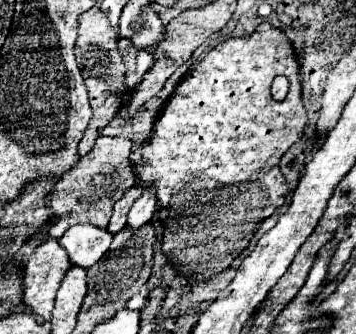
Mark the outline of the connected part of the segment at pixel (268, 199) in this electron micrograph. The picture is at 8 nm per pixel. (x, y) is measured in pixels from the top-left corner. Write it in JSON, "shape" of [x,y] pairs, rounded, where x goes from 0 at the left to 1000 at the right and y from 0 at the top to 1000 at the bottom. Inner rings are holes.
{"shape":[[[756,66],[722,78],[699,108],[643,114],[604,144],[593,144],[576,174],[508,240],[508,251],[480,281],[463,329],[452,335],[435,401],[396,455],[396,485],[379,491],[379,521],[390,551],[357,569],[357,581],[323,611],[317,647],[301,689],[312,701],[351,683],[368,611],[419,563],[435,557],[458,617],[463,659],[463,772],[480,802],[525,832],[559,838],[553,826],[570,802],[559,784],[576,760],[581,772],[610,772],[615,760],[615,820],[621,772],[643,760],[677,760],[699,719],[711,713],[711,683],[728,683],[733,665],[778,635],[806,581],[806,539],[784,515],[789,467],[846,419],[851,383],[862,371],[857,323],[846,305],[846,246],[840,246],[840,186],[823,162],[823,138],[806,102]],[[778,222],[812,222],[812,281],[801,299],[767,299],[756,257]]]}

